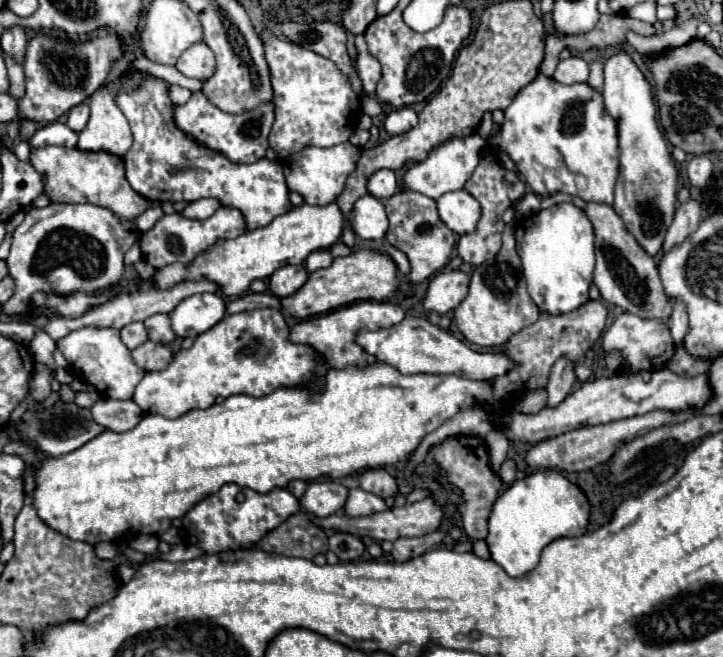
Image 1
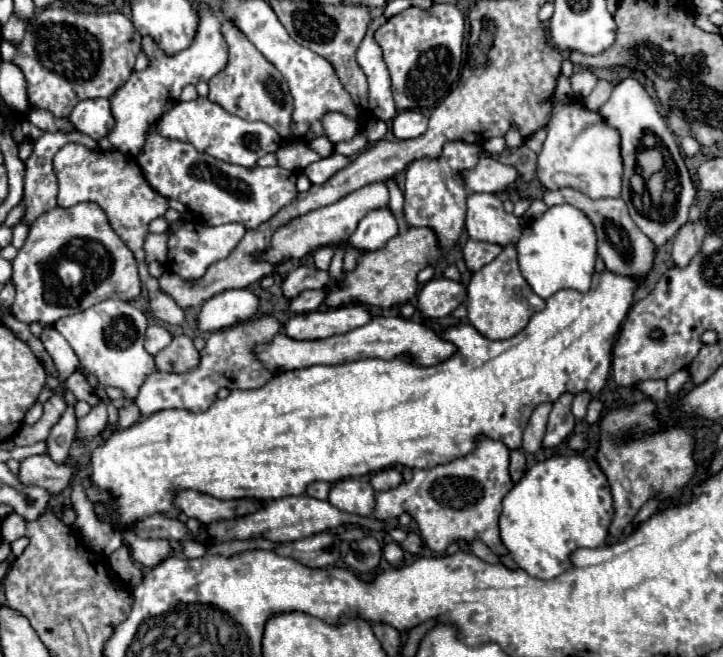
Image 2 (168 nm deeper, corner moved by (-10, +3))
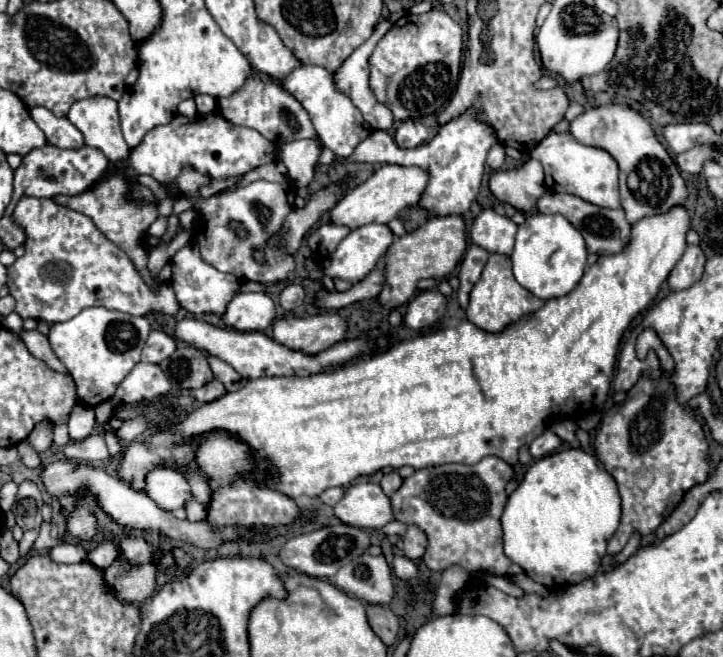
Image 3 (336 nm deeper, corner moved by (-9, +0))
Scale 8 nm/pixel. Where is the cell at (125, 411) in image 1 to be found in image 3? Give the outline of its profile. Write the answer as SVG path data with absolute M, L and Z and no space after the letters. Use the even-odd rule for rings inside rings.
M23 331L19 335L19 339L23 339L23 343L27 345L27 349L41 361L45 361L51 369L55 369L57 373L63 373L63 375L69 375L67 367L63 365L63 361L55 355L55 351L51 349L49 345L49 339L45 335L41 335L39 331Z

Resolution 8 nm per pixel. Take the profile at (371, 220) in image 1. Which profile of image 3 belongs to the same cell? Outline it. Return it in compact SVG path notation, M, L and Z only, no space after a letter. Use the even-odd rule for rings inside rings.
M369 223L359 229L353 229L339 247L329 253L321 269L329 277L341 277L351 283L357 283L367 275L377 261L385 255L387 247L393 243L393 233L387 225Z

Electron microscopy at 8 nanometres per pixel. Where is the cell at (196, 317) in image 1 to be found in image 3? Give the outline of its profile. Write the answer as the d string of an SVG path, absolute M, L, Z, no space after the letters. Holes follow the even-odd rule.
M237 293L221 315L227 327L237 331L263 331L275 319L275 305L265 293Z

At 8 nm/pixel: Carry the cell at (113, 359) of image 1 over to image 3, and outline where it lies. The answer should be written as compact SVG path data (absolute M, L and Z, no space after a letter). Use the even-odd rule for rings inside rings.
M89 307L65 323L53 323L49 331L49 343L69 369L77 385L79 399L89 407L95 407L111 399L117 385L139 363L149 333L151 325L147 317L135 317L107 307Z

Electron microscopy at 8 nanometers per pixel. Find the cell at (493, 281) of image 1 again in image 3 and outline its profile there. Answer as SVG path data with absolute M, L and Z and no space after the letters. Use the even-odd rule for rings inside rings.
M493 253L483 269L479 283L475 283L475 287L471 291L467 319L487 333L501 333L505 327L517 323L521 317L535 313L541 305L543 305L543 301L535 299L535 295L531 295L527 289L523 289L515 281L513 271L511 271L511 257Z

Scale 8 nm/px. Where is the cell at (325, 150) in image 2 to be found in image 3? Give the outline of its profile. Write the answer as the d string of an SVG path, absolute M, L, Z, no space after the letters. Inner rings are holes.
M317 139L291 141L277 147L279 161L287 167L289 177L297 189L303 189L313 179L313 169L321 155L321 143Z

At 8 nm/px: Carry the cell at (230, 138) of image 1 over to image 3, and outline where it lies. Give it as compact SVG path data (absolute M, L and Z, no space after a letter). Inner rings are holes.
M217 111L213 113L197 113L193 117L175 115L175 119L167 125L159 125L151 129L139 147L131 149L127 161L131 163L135 173L153 175L159 183L167 185L175 195L175 179L183 165L191 165L197 171L203 171L211 179L223 179L239 173L247 173L259 165L275 161L275 143L257 133L255 129L233 125L223 119Z

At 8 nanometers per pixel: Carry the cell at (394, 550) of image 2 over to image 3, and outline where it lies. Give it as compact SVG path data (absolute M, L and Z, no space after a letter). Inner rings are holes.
M395 555L393 557L393 571L395 571L395 575L399 577L399 579L413 579L415 575L417 575L417 565L411 561L411 559L407 559L407 557L403 557L403 555Z

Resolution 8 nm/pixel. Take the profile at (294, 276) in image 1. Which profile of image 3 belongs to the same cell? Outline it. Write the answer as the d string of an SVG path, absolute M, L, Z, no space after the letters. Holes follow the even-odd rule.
M291 283L281 291L281 307L285 311L291 311L291 309L295 309L303 303L303 297L305 297L303 287L297 285L297 283Z

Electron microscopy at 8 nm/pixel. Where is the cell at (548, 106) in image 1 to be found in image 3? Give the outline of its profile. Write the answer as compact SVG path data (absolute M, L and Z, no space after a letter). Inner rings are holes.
M567 131L567 133L549 133L531 151L531 157L541 161L545 171L545 185L549 187L549 191L571 193L599 207L609 207L609 209L619 207L619 189L617 189L619 169L615 159L605 149L585 145Z

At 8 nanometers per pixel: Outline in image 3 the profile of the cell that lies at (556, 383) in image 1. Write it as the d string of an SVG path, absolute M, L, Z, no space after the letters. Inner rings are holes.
M545 429L545 431L529 445L529 449L531 449L531 455L533 455L535 459L541 459L541 457L551 455L553 451L557 451L561 445L563 445L563 439L559 439L551 429Z

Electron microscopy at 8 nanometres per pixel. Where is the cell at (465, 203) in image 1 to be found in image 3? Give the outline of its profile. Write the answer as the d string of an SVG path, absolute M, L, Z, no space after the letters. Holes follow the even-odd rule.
M485 207L475 217L469 237L475 245L487 249L489 253L511 255L515 233L517 233L517 225L509 217L503 217L495 209Z

